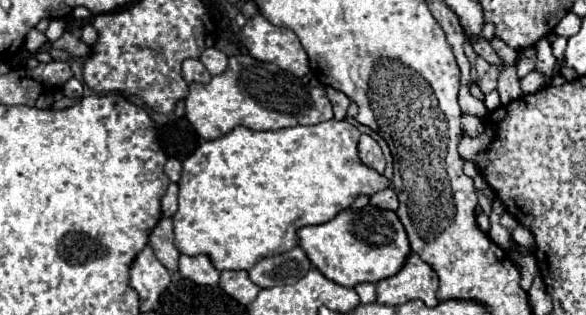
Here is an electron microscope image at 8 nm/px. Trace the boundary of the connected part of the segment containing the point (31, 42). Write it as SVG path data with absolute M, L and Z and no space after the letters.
M31 29L29 33L27 33L27 39L25 39L25 47L27 47L27 51L31 51L31 53L35 53L39 47L43 47L47 43L47 39L45 39L45 35L39 31L39 29Z

